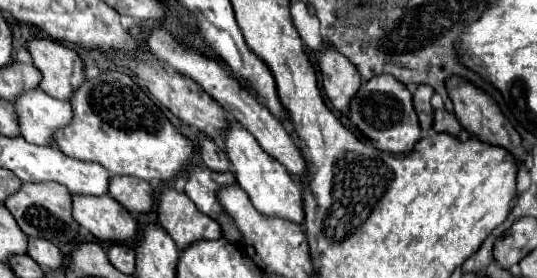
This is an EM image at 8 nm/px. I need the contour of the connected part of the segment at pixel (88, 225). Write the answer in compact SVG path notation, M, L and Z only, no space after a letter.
M73 194L73 220L101 242L127 242L137 238L137 222L111 196Z

